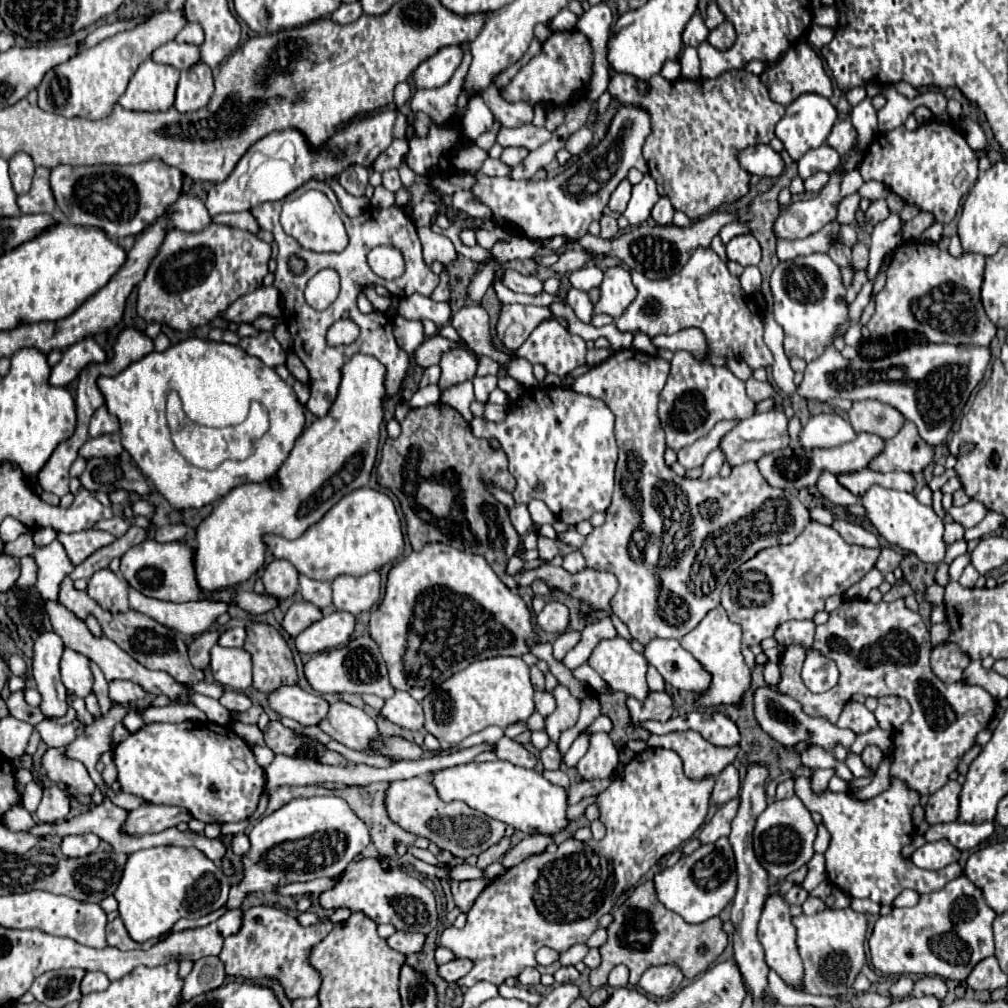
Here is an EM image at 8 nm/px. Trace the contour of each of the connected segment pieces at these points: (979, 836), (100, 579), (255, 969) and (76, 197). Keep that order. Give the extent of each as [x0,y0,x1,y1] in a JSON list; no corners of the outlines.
[[925,823,995,851],[87,569,129,613],[219,905,333,999],[49,161,183,239]]

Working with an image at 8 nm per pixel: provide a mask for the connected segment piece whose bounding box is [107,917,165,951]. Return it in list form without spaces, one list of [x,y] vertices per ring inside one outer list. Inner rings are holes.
[[[115,917],[113,921],[107,923],[107,945],[123,949],[123,951],[127,951],[127,949],[149,949],[149,947],[153,947],[155,943],[159,943],[163,939],[165,939],[165,935],[161,935],[157,939],[149,939],[145,943],[137,943],[129,937],[129,933],[127,933],[127,929],[125,929],[125,925],[119,917]]]

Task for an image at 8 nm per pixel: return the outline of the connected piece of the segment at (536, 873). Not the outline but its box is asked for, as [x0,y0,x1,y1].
[441,749,713,987]

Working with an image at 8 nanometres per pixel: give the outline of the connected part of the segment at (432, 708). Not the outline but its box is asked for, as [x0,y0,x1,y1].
[421,657,535,745]

